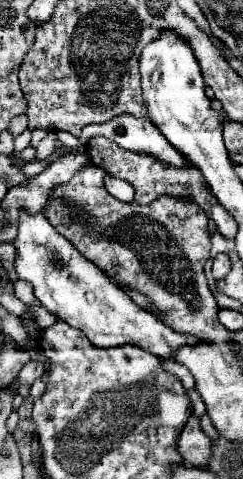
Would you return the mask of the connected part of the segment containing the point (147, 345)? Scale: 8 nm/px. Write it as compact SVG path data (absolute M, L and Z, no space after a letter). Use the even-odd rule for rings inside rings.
M44 213L20 215L16 237L16 273L32 283L36 299L68 325L80 329L96 347L136 345L160 359L172 359L172 353L184 345L198 345L200 339L170 329L152 313L140 309L118 285L114 285L92 261L76 251L76 247L56 233Z

